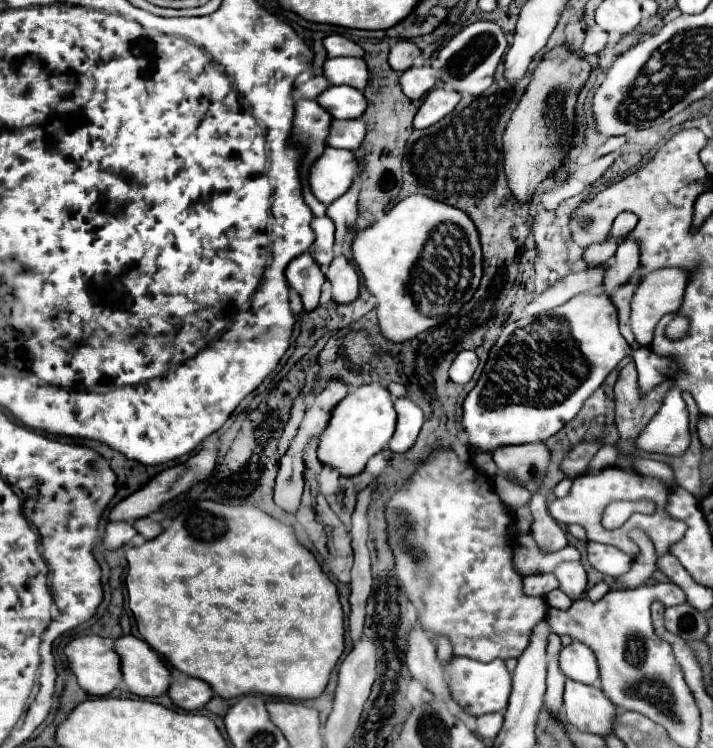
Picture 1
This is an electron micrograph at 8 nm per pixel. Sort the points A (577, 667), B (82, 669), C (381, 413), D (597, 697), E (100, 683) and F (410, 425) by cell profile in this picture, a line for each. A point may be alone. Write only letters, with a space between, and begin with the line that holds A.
A
B E
C
D
F

